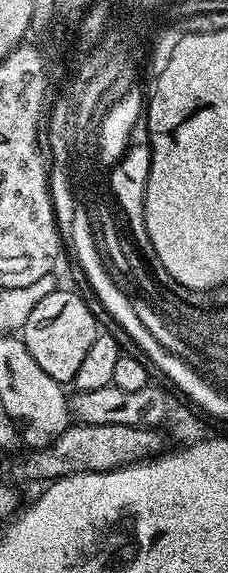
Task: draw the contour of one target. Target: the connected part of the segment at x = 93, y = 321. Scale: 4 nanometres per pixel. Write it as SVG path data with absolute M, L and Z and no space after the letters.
M58 288L52 290L35 308L31 316L27 316L27 324L23 331L23 341L32 359L57 382L72 383L75 372L79 372L79 364L83 364L83 356L87 356L91 344L95 344L95 336L99 332L97 318L93 310L73 290Z

